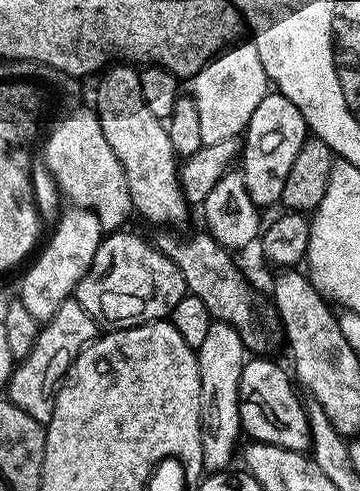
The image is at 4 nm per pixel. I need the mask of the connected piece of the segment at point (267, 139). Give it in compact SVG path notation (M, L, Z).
M268 91L257 106L257 111L253 111L247 131L241 137L243 182L245 191L249 191L249 199L253 199L255 205L266 207L280 204L281 191L285 191L285 178L293 168L297 151L301 151L301 143L305 143L308 136L309 130L301 111L297 111L297 107L293 107L283 93Z

